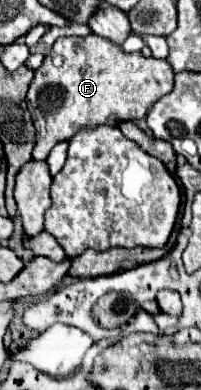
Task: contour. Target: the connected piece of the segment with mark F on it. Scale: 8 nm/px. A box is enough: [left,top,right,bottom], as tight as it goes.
[27,34,173,160]

